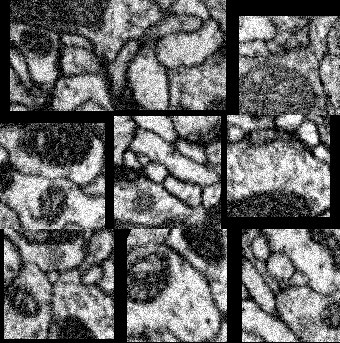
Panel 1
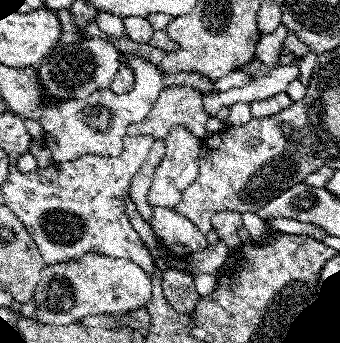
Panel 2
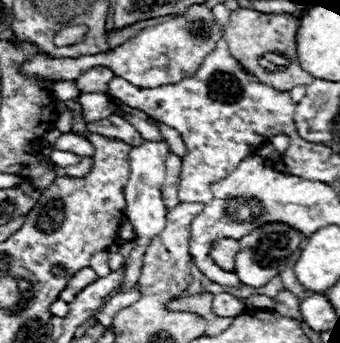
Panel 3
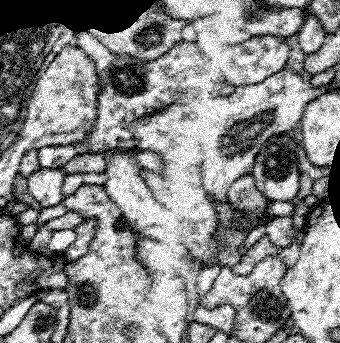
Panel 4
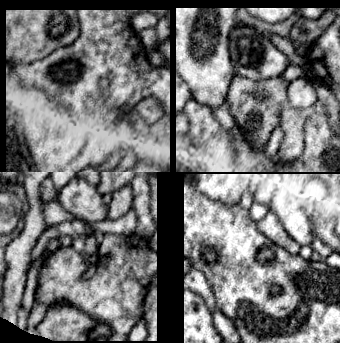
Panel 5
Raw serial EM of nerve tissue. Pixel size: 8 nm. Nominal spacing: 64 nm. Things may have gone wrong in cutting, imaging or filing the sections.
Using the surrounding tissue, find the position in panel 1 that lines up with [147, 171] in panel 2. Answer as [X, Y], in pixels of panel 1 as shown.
[169, 24]

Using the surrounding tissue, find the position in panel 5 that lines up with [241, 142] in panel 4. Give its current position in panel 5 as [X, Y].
[205, 54]

